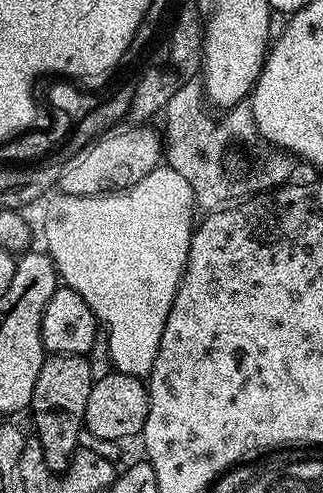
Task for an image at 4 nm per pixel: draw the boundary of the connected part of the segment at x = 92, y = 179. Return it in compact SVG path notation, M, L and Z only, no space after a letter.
M128 123L124 126L125 129L120 127L104 133L87 148L77 149L71 154L73 157L58 169L58 189L61 194L96 197L99 193L119 193L138 183L138 179L150 175L150 171L161 164L161 134L156 134L148 123Z

